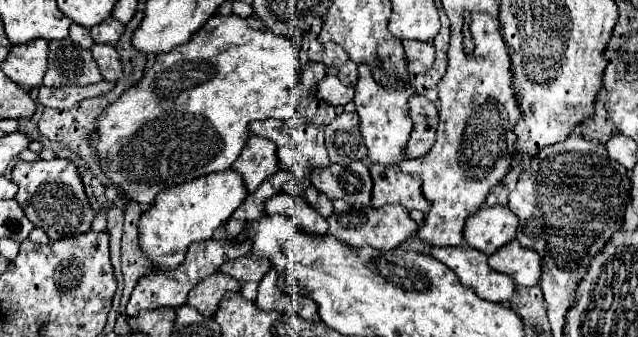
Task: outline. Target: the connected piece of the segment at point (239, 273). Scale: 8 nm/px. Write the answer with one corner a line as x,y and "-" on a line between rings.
246,255
246,257
240,257
240,259
234,259
234,261
228,261
220,267
222,273
226,275
232,275
234,279
240,281
242,289
240,293
254,301
256,299
256,293
258,293
258,283
260,279
264,277
264,273
272,267
272,263
268,263
268,259
260,259
260,257
254,257
254,255

